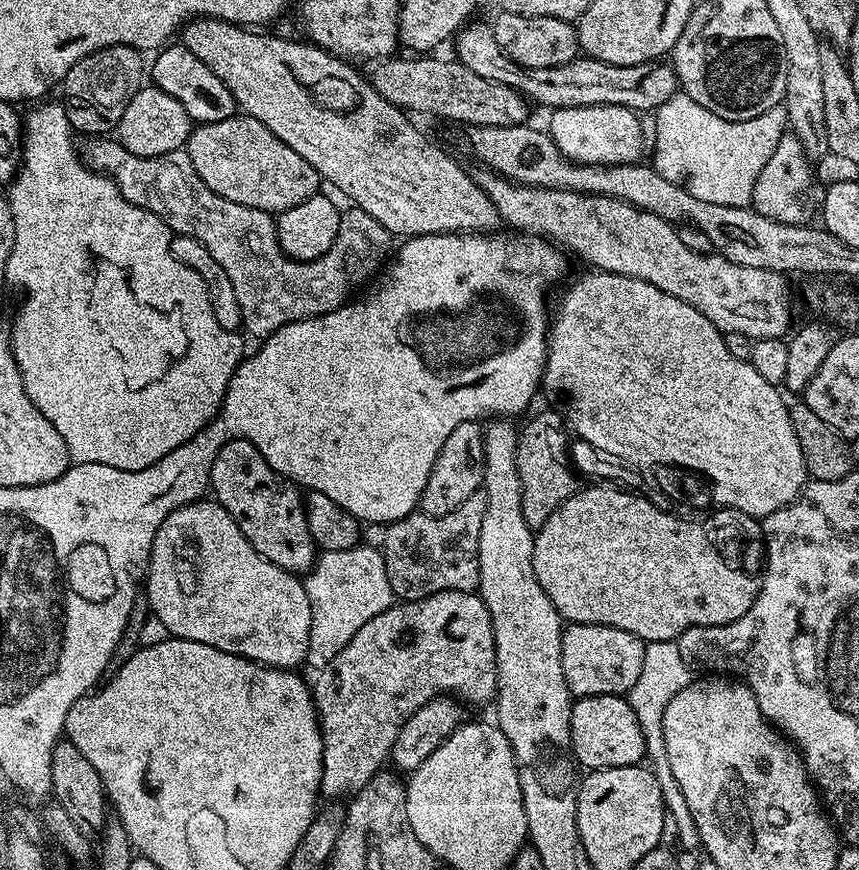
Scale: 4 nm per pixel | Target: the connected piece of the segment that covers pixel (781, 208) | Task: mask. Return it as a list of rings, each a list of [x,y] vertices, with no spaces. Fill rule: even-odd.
[[[785,134],[778,142],[774,154],[770,154],[766,166],[762,166],[762,174],[758,174],[758,178],[754,182],[751,207],[755,208],[758,214],[762,214],[774,222],[782,222],[783,224],[808,224],[811,221],[812,212],[814,216],[814,204],[812,208],[811,167],[813,168],[813,165],[802,150],[802,142],[799,138],[791,134]]]

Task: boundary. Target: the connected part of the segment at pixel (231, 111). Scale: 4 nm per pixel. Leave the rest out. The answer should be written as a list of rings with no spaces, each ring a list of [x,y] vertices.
[[[169,43],[159,49],[155,56],[156,61],[153,64],[151,61],[150,64],[151,83],[170,94],[170,98],[178,98],[178,102],[182,102],[186,114],[190,114],[193,122],[209,124],[237,115],[236,99],[234,94],[230,94],[226,82],[222,82],[222,78],[218,78],[218,74],[214,74],[214,70],[206,66],[206,62],[194,58],[194,54],[190,54],[190,50],[184,47],[183,43]]]

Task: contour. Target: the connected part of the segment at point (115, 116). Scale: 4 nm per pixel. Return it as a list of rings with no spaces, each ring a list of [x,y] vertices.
[[[115,44],[82,58],[65,74],[62,81],[64,113],[77,133],[108,134],[115,129],[122,110],[126,110],[132,95],[141,88],[143,80],[140,79],[143,76],[145,79],[146,60],[144,64],[140,56],[143,56],[141,49]]]

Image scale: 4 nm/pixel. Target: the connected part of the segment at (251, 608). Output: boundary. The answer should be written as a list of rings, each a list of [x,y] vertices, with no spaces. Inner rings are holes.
[[[198,499],[193,504],[187,504],[174,510],[164,519],[152,543],[152,556],[148,560],[146,569],[146,591],[151,615],[162,620],[169,637],[177,640],[189,640],[190,642],[206,642],[206,646],[226,650],[226,654],[241,656],[247,660],[253,660],[256,664],[267,664],[269,668],[296,670],[301,667],[299,664],[305,663],[308,655],[308,643],[310,642],[310,598],[304,589],[303,579],[299,575],[274,566],[274,562],[270,562],[262,554],[258,554],[258,550],[254,550],[254,546],[250,546],[246,534],[242,534],[238,522],[234,522],[232,515],[220,504],[217,504],[215,499]],[[200,556],[208,556],[208,560],[212,560],[212,564],[208,564],[208,560],[204,560],[204,564],[200,564]]]

